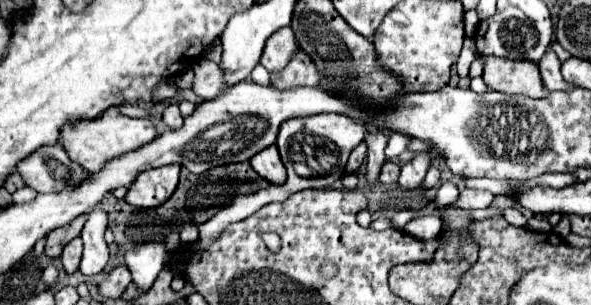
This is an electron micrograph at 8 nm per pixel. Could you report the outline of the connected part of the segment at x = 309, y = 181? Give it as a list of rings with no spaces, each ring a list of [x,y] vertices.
[[[316,114],[316,116],[292,118],[292,120],[284,122],[280,126],[276,146],[278,146],[282,162],[286,166],[288,182],[284,182],[282,186],[268,186],[268,188],[258,190],[250,196],[234,198],[232,204],[222,208],[212,220],[204,222],[200,226],[200,240],[198,240],[200,248],[196,252],[192,252],[192,256],[188,258],[188,264],[196,264],[200,260],[200,252],[206,250],[206,246],[210,246],[228,224],[238,222],[238,220],[254,214],[260,206],[264,206],[268,202],[286,200],[290,194],[304,190],[304,188],[328,188],[328,186],[332,186],[338,178],[344,176],[348,156],[350,156],[352,148],[356,148],[364,140],[364,134],[366,134],[364,124],[352,120],[350,116],[344,116],[344,114]]]

